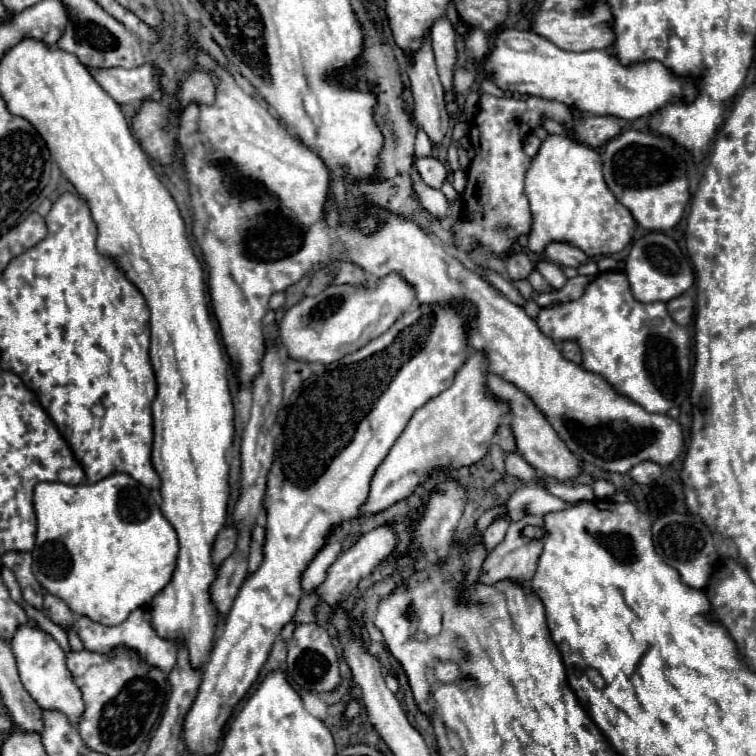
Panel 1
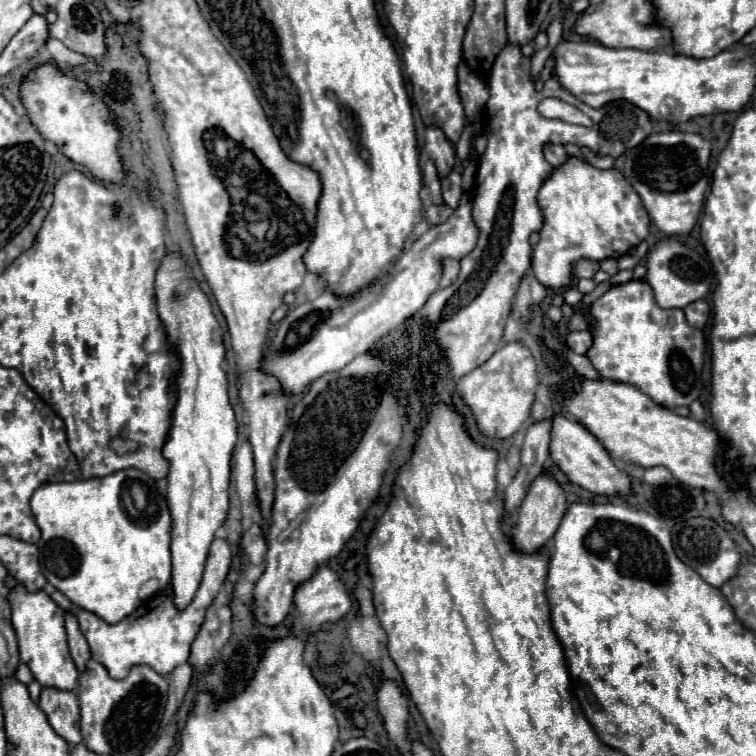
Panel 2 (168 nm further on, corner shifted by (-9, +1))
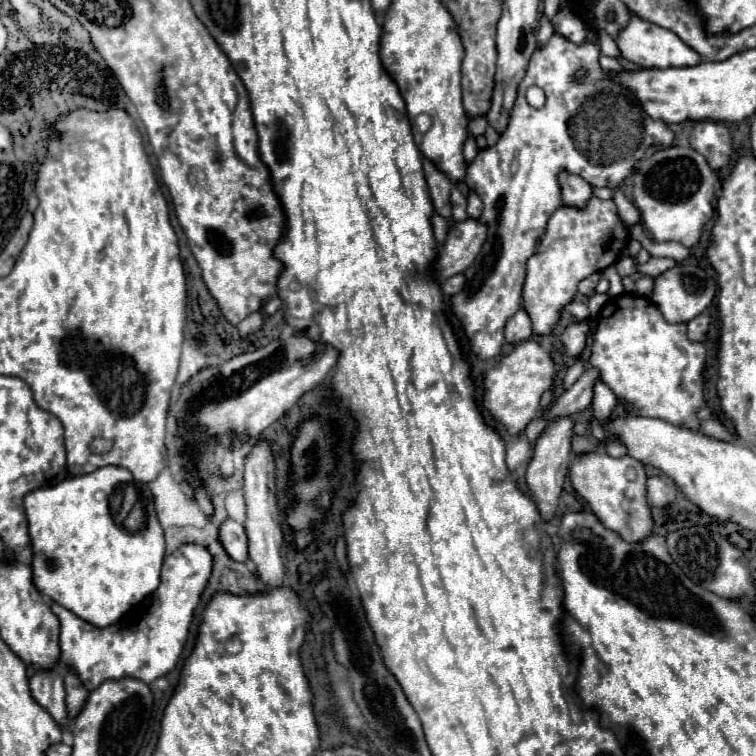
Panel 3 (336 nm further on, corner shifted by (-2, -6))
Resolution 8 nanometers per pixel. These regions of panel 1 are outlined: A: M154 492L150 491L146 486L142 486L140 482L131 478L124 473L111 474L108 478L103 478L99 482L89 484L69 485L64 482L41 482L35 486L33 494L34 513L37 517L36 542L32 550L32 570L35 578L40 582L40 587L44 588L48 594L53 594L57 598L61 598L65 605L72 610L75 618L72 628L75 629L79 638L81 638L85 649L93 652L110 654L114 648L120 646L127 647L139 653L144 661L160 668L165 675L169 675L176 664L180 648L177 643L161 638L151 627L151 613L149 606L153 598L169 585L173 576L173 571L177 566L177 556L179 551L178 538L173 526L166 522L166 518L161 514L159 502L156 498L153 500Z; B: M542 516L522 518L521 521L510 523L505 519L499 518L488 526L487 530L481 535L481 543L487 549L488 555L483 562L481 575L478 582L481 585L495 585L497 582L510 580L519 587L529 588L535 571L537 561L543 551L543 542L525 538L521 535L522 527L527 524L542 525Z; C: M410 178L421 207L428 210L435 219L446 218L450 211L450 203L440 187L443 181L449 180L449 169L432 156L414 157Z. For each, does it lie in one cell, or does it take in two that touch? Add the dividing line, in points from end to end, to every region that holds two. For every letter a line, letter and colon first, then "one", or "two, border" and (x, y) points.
A: two, border (148, 607), (135, 608), (122, 621), (113, 625), (99, 623), (84, 615), (76, 616)
B: two, border (510, 523), (500, 544), (488, 553)
C: two, border (412, 167), (425, 183), (439, 189)

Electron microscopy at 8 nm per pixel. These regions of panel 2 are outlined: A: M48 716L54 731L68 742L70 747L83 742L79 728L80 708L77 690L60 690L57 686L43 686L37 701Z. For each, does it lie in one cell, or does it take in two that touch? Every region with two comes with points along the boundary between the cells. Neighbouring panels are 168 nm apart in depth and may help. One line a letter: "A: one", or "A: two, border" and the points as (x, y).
A: one

